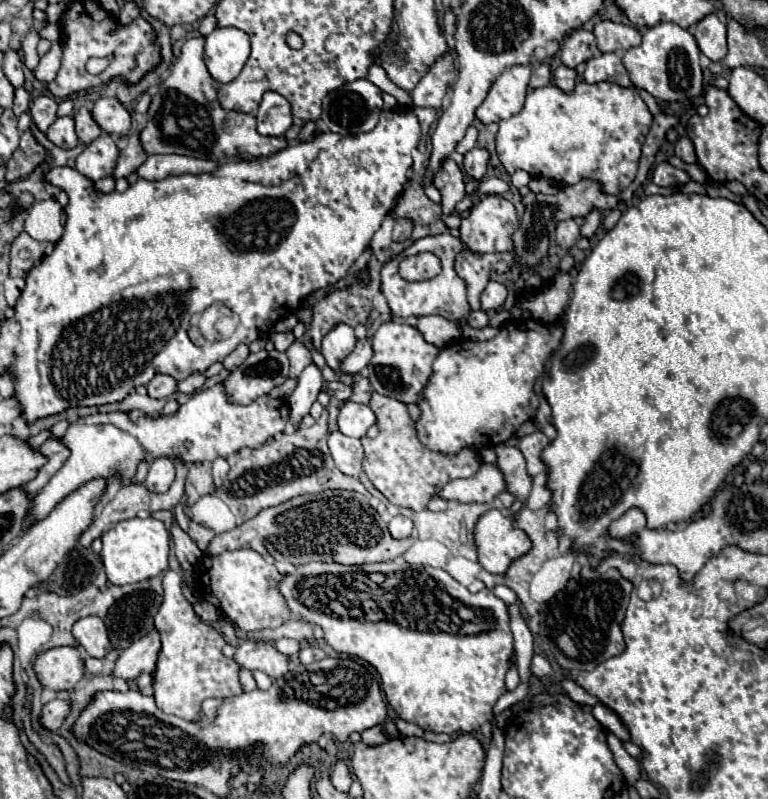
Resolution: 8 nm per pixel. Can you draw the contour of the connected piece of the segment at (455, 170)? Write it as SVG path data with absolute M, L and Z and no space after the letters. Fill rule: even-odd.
M445 158L441 168L433 176L433 184L441 190L443 200L443 214L449 216L455 210L455 204L465 196L465 184L463 184L463 174L459 166L453 162L453 158Z

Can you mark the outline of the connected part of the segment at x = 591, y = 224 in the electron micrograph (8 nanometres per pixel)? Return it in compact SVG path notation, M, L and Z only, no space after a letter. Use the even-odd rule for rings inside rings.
M595 210L595 212L591 212L587 218L585 218L585 222L583 222L583 226L581 226L581 234L585 238L591 238L593 234L595 234L595 230L597 230L597 226L599 226L599 212Z

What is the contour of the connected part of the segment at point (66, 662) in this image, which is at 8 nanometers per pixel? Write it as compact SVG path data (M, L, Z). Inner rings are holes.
M73 646L51 648L37 656L35 672L39 682L51 690L73 690L73 686L83 678L85 666L81 654Z

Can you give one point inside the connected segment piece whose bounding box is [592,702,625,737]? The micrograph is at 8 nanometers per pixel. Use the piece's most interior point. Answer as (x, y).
(608, 719)

